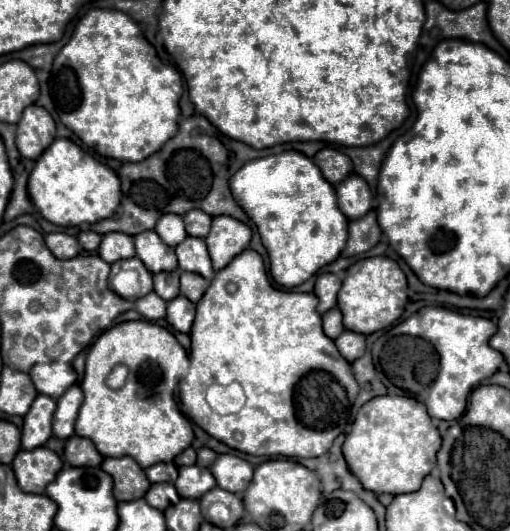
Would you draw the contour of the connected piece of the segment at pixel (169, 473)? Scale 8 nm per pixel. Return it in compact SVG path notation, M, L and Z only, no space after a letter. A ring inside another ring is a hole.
M157 463L157 465L151 465L145 473L151 483L161 483L161 481L173 483L177 477L177 467L173 463Z

